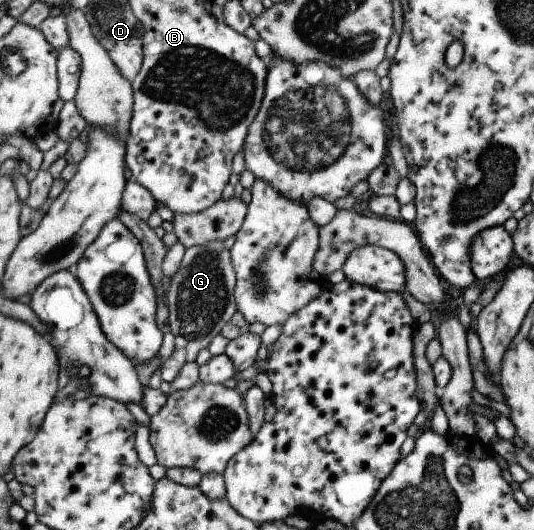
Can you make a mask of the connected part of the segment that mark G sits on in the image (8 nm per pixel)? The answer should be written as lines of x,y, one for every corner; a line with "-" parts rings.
208,241
203,245
185,249
180,268
171,278
170,288
166,294
166,302
170,309
170,324
172,332
175,334
175,350
161,367
163,382
171,384
183,366
187,362
194,362
197,359
197,353
201,353
205,347
208,348
211,342
222,333
223,328
238,311
234,292
237,285
238,277
234,268
232,251
225,247
223,241

